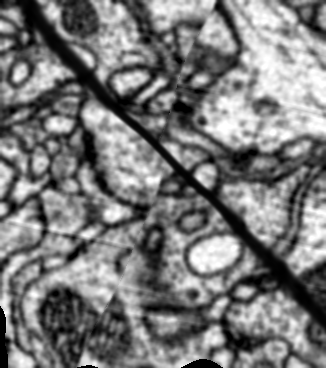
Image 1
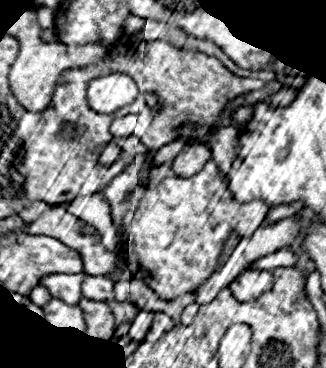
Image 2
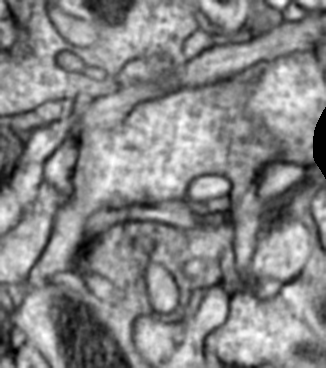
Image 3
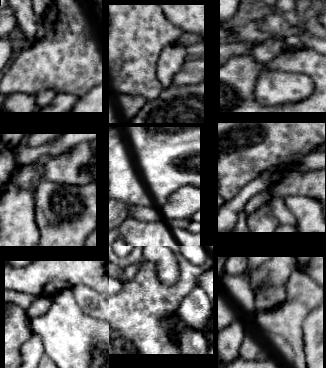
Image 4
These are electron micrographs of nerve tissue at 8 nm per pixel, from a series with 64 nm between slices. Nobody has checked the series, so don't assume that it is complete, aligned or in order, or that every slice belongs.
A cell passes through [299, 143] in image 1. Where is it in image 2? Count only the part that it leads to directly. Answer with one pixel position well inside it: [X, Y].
[285, 95]

